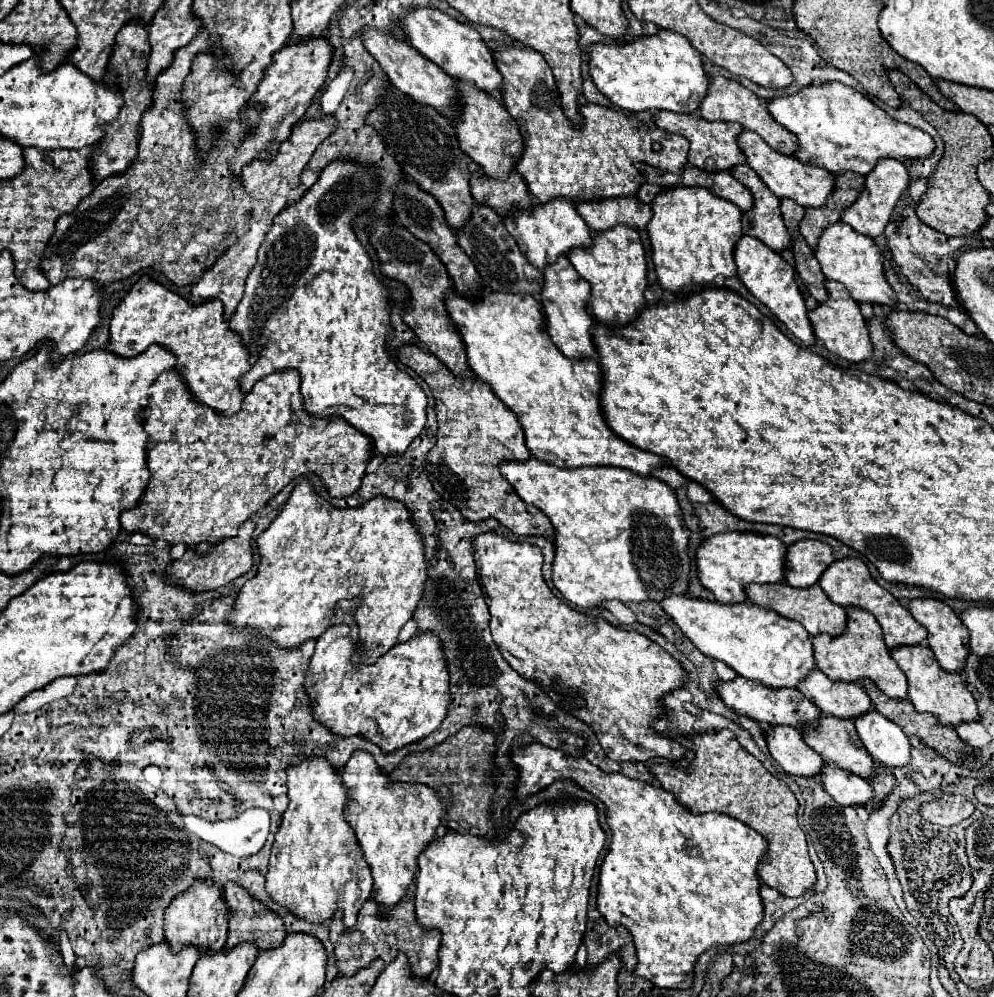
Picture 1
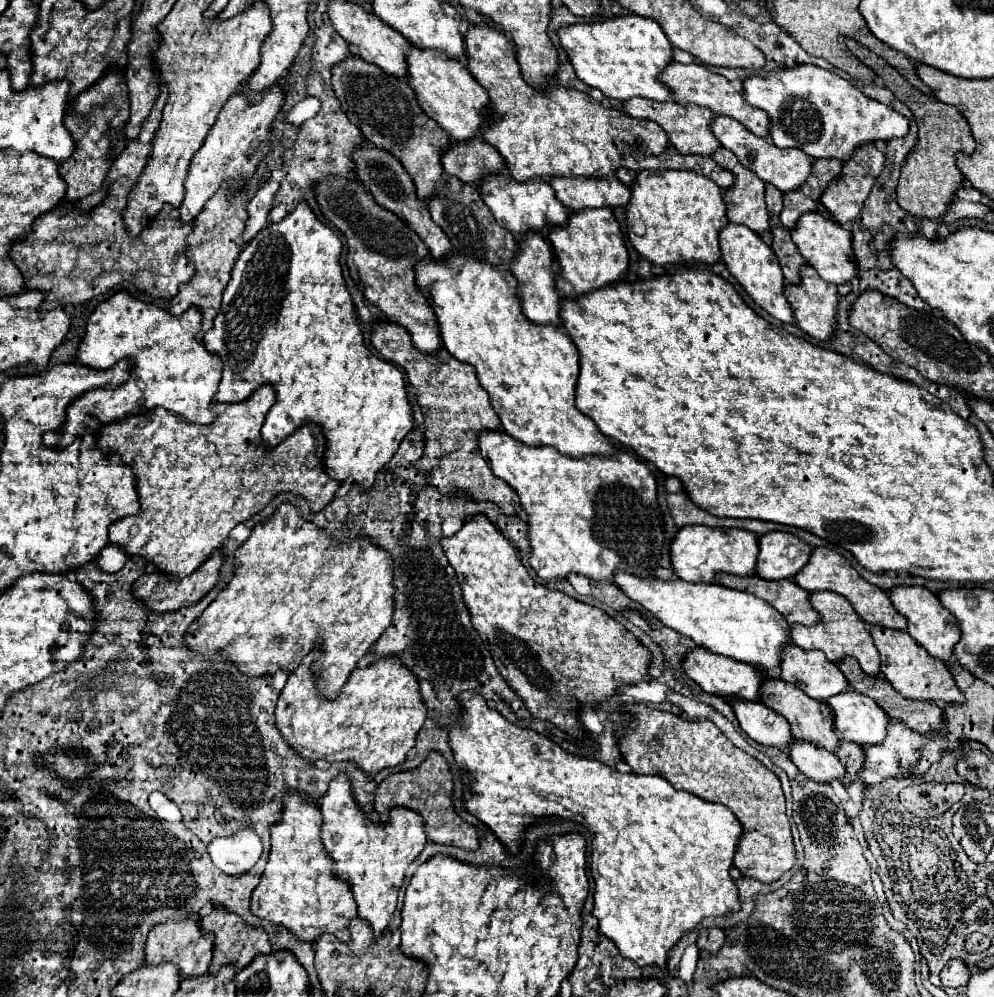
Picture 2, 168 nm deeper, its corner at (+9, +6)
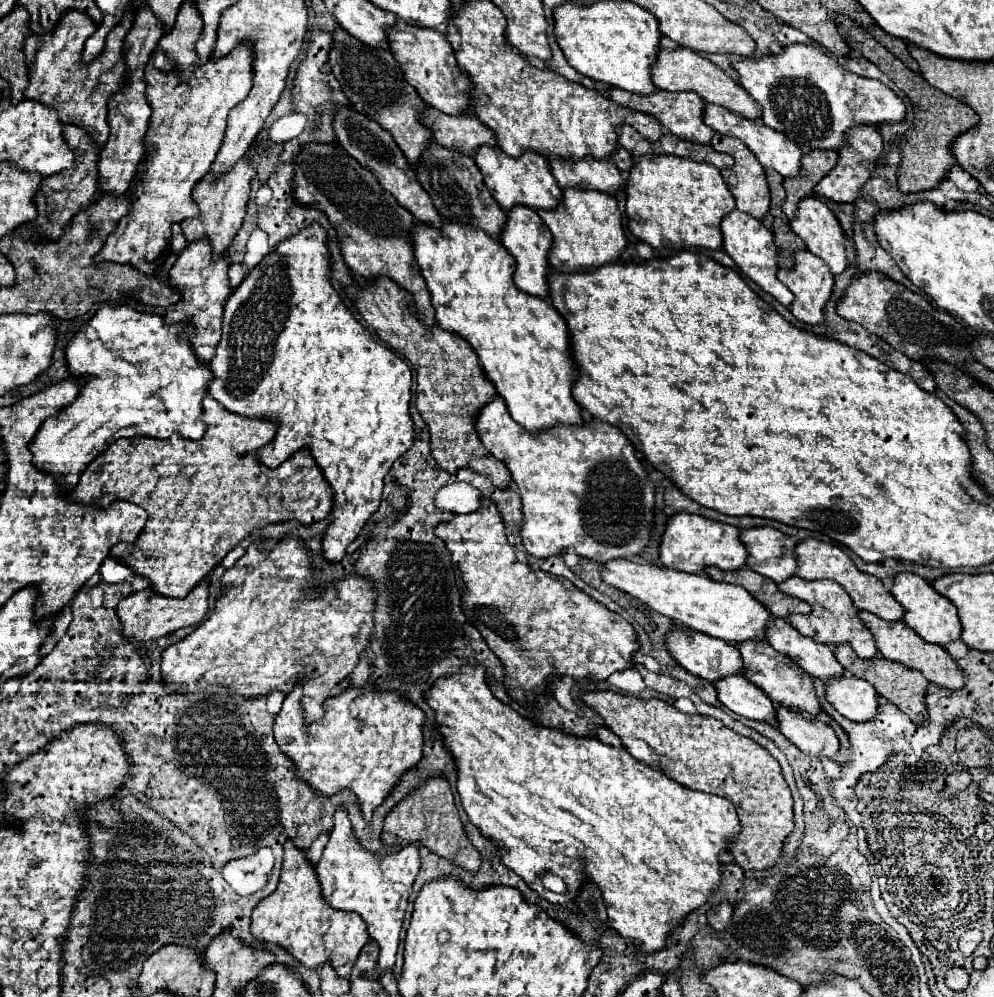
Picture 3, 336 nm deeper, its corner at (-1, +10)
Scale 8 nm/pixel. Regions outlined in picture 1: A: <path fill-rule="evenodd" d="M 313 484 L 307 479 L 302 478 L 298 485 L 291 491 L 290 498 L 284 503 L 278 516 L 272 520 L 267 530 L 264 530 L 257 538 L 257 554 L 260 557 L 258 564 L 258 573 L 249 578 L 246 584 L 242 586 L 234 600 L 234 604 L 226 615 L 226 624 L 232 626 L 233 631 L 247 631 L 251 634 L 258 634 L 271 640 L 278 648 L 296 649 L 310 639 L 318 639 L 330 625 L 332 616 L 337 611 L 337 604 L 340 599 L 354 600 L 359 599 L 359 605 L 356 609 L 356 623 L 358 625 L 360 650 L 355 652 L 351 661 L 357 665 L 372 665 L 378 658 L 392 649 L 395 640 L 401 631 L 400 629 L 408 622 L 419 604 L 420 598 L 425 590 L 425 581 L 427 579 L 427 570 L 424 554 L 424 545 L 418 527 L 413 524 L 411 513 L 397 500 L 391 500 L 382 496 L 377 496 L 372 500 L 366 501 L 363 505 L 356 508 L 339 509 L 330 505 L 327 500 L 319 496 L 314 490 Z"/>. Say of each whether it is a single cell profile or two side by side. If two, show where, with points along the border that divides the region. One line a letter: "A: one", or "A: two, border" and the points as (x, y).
A: one

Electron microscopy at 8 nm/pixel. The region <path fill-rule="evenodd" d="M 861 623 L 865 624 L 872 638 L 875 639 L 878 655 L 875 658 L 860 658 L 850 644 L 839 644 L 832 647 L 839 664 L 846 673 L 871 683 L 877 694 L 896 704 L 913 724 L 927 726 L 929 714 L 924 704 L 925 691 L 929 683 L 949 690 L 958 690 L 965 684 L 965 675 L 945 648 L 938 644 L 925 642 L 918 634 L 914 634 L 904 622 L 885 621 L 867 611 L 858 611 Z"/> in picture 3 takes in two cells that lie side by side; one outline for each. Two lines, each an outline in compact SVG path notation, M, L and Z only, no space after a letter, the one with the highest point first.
M858 611L858 616L861 623L871 632L882 658L917 670L928 682L936 684L937 687L958 690L964 686L965 675L960 670L958 661L953 660L944 647L925 642L924 638L914 634L904 620L885 621L867 611Z
M846 643L832 647L832 650L846 673L871 683L878 695L885 699L887 698L892 704L896 704L899 710L911 719L913 724L923 727L929 724L929 714L924 704L924 697L930 682L917 670L912 670L911 667L886 660L886 658L882 658L879 654L875 658L860 658L851 645Z

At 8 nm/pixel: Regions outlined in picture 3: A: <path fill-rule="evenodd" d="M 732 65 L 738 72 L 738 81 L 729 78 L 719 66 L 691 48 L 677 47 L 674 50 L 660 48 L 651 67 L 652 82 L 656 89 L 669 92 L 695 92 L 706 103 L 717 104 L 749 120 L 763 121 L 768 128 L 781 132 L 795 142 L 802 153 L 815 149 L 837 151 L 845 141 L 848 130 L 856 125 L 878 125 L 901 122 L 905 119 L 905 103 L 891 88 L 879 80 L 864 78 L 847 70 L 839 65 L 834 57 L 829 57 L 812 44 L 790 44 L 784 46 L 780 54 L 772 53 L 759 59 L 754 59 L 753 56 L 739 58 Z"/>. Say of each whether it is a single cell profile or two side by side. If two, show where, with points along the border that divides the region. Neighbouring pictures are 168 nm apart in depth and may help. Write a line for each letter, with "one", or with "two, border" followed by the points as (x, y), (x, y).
A: two, border (738, 81), (760, 106), (760, 119)

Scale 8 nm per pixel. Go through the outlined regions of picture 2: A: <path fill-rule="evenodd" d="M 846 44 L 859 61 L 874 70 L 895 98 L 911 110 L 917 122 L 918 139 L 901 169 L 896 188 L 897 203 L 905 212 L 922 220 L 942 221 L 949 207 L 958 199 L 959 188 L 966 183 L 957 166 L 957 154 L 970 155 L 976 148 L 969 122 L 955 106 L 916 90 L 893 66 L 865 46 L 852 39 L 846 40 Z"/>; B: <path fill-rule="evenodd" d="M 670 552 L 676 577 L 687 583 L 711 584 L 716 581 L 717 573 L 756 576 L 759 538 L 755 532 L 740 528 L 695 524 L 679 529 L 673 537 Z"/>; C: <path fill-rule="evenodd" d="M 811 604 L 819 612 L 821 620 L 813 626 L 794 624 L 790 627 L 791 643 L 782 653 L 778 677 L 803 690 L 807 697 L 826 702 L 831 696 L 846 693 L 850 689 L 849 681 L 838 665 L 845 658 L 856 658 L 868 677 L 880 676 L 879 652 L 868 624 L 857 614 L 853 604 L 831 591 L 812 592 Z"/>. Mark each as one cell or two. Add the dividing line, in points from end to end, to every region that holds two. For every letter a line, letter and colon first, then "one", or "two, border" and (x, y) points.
A: one
B: one
C: two, border (791, 643), (807, 651), (820, 650), (837, 665)

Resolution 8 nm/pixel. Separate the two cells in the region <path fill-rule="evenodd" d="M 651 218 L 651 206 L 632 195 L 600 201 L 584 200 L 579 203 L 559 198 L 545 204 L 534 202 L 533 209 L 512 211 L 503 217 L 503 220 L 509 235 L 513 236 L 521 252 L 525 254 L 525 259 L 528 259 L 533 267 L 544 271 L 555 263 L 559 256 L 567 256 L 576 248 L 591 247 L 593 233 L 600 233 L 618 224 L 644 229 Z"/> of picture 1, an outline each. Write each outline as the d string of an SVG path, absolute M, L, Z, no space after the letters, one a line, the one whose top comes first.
M635 195L600 201L584 200L575 203L575 207L593 233L600 233L618 224L644 229L652 218L651 206L641 202Z
M557 198L545 204L534 202L533 209L512 211L503 220L509 235L513 236L521 252L525 254L525 259L541 271L555 263L559 256L567 256L576 248L588 248L592 245L593 232L580 217L575 203L566 199Z

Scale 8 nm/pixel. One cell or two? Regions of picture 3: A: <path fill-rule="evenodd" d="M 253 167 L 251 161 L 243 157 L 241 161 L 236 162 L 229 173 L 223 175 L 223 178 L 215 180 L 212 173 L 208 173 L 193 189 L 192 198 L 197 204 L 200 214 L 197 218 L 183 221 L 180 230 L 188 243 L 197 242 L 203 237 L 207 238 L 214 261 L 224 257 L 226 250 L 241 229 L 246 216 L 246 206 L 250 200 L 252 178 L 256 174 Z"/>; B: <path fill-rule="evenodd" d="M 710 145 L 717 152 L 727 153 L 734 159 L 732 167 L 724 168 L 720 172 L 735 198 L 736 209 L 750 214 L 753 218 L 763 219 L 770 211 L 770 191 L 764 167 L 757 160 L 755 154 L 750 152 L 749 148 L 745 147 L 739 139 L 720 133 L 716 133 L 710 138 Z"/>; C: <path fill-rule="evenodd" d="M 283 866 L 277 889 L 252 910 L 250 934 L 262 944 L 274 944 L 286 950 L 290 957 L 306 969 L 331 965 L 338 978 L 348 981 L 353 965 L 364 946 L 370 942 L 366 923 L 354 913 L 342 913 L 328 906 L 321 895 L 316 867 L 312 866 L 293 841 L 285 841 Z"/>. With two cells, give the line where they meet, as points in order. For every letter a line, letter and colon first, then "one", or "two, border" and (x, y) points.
A: one
B: one
C: one

